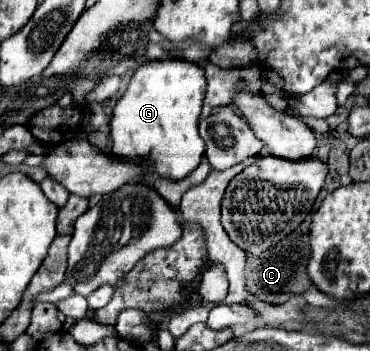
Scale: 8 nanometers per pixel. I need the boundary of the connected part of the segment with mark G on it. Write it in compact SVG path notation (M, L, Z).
M181 59L143 63L131 77L127 91L121 95L121 99L113 107L113 115L111 115L111 123L109 123L109 127L111 127L109 155L115 159L141 163L143 167L149 169L149 171L145 171L147 177L153 173L163 179L181 181L191 171L195 171L205 153L205 141L197 133L201 105L203 105L203 97L205 97L205 89L207 89L207 81L205 81L203 73L205 73L203 67L189 63L189 61L181 61Z

